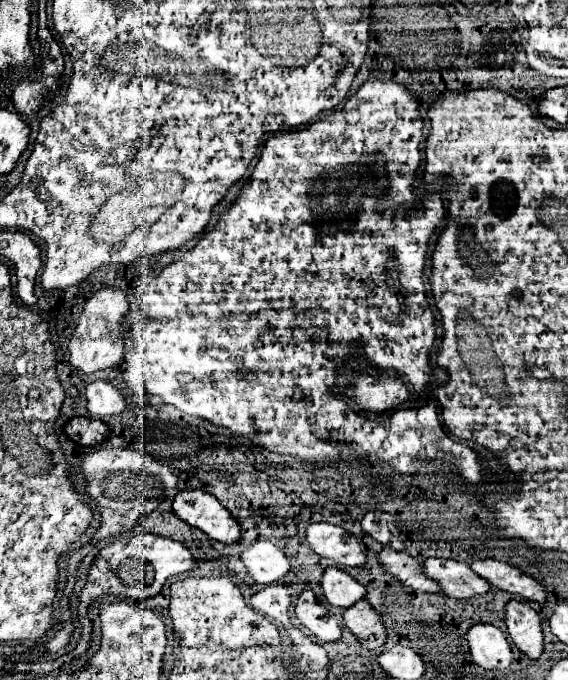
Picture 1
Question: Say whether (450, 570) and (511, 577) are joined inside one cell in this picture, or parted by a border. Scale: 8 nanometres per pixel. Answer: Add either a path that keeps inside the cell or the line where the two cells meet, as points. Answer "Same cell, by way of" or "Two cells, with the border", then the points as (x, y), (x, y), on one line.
Two cells, with the border (469, 564), (470, 569), (472, 569), (474, 573), (480, 575), (482, 579), (488, 581), (492, 589)

